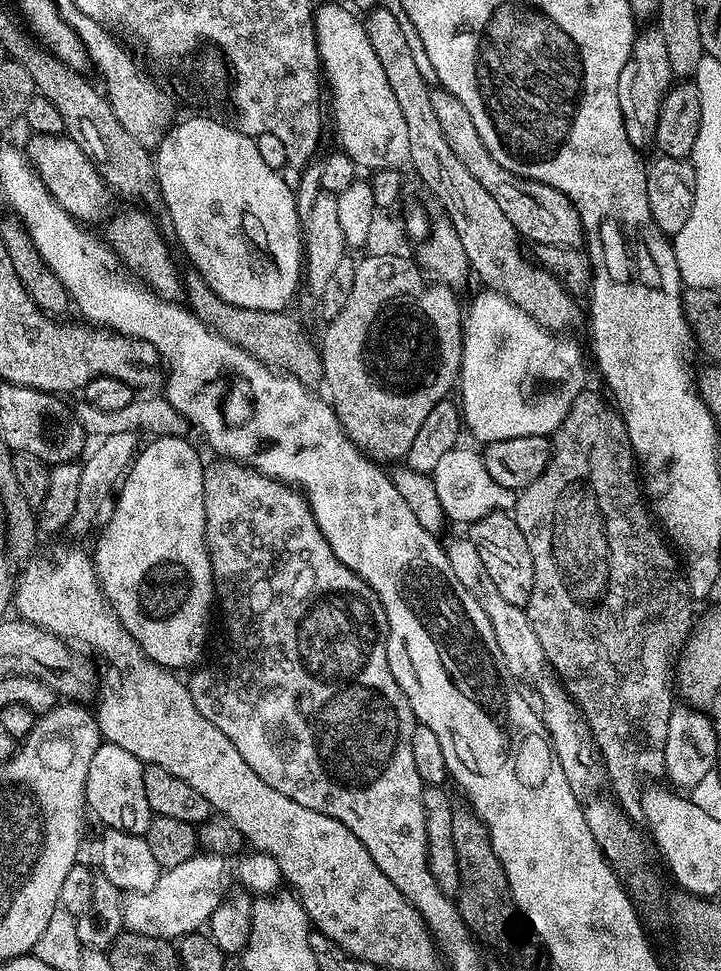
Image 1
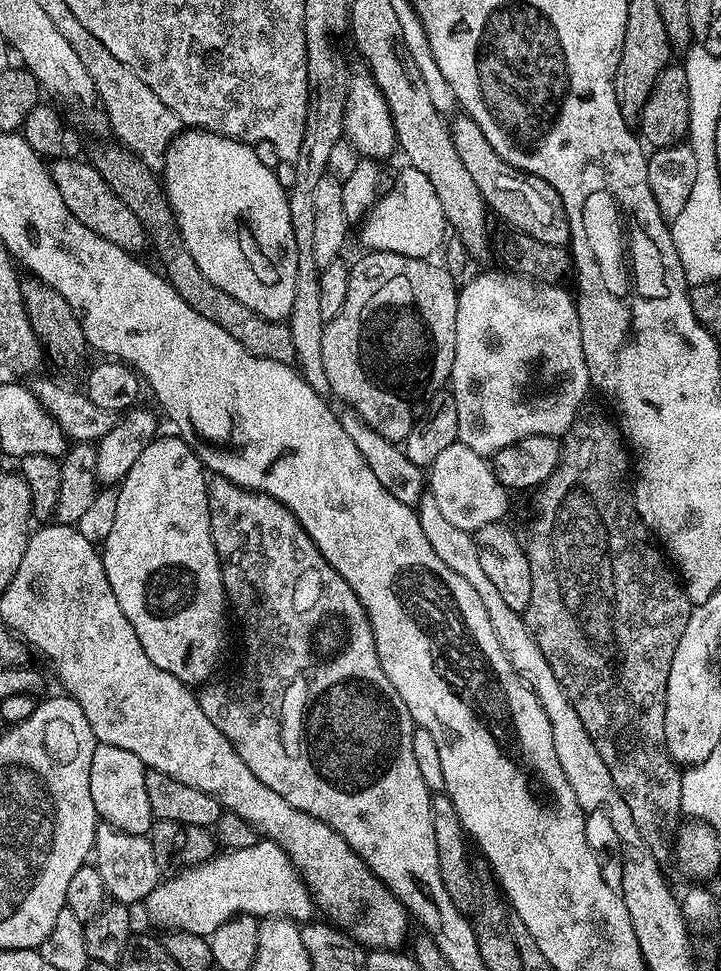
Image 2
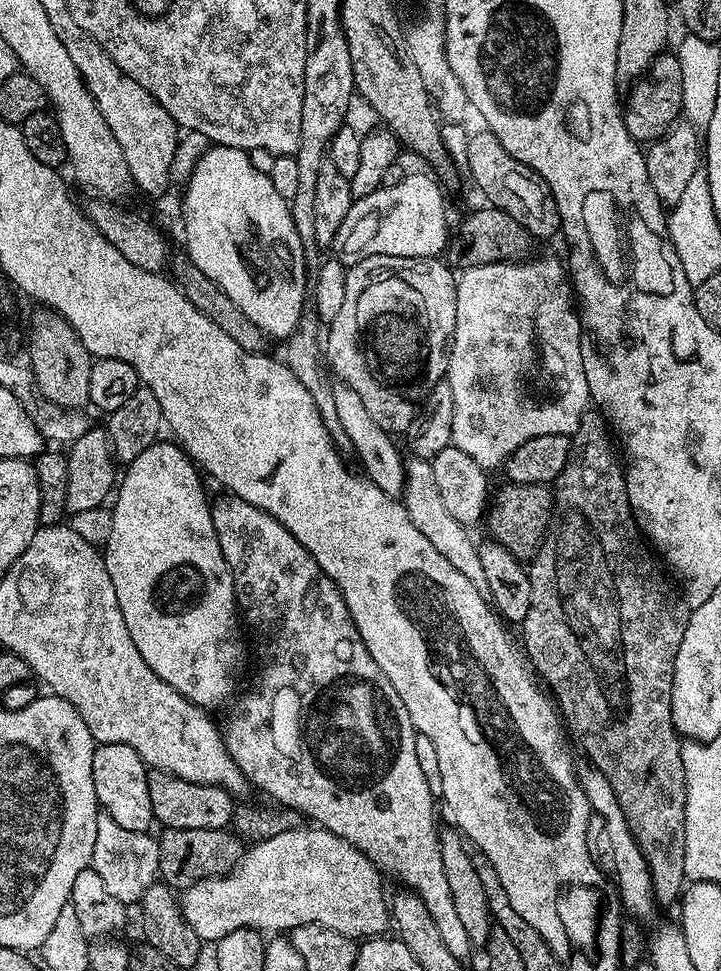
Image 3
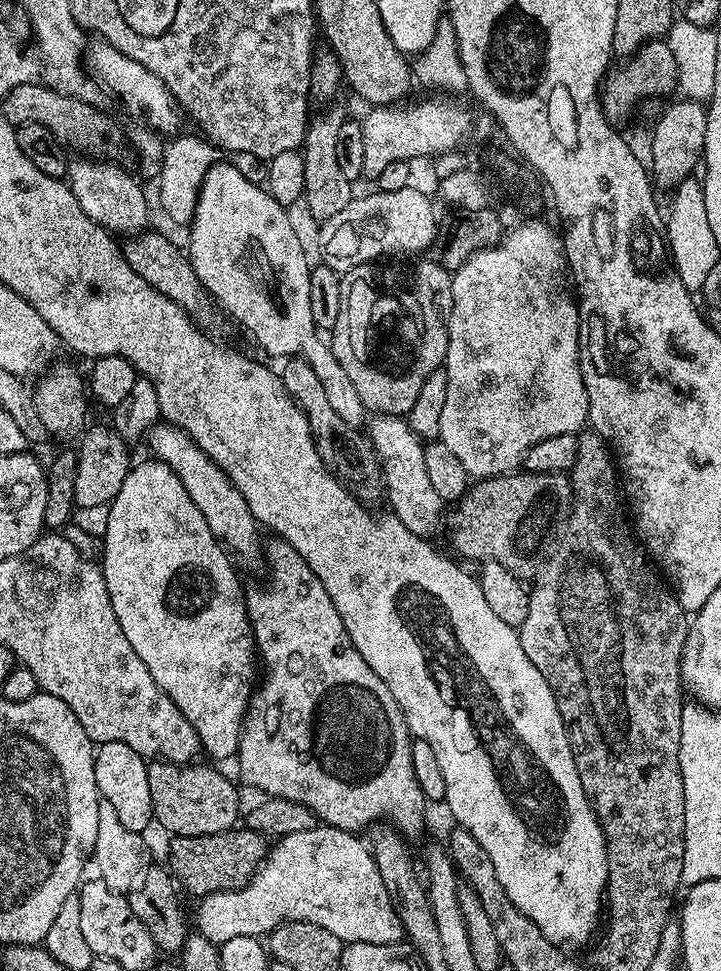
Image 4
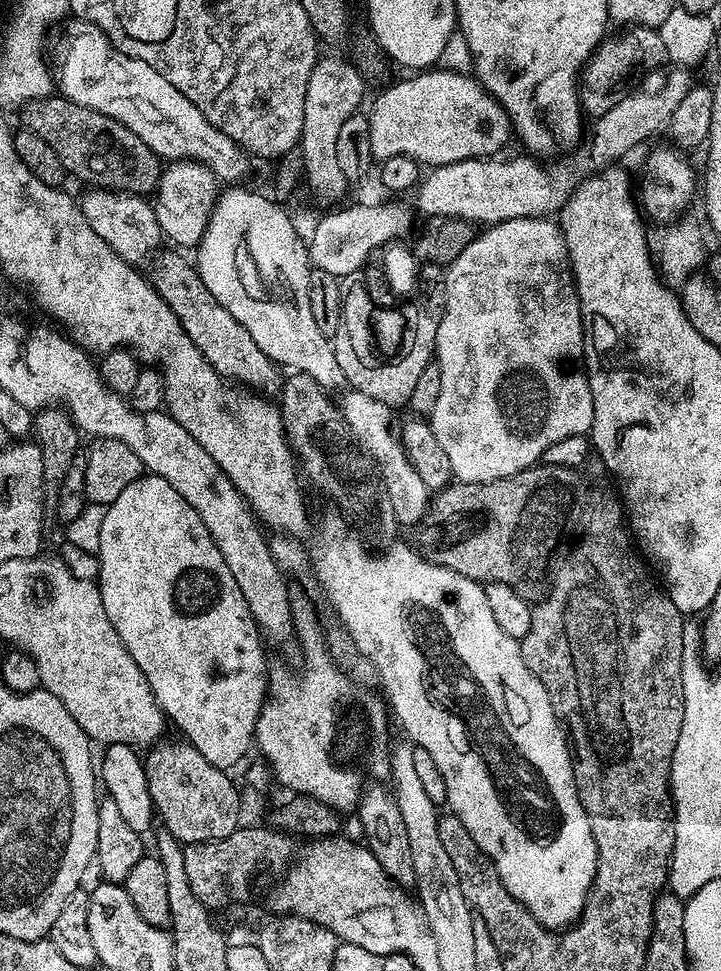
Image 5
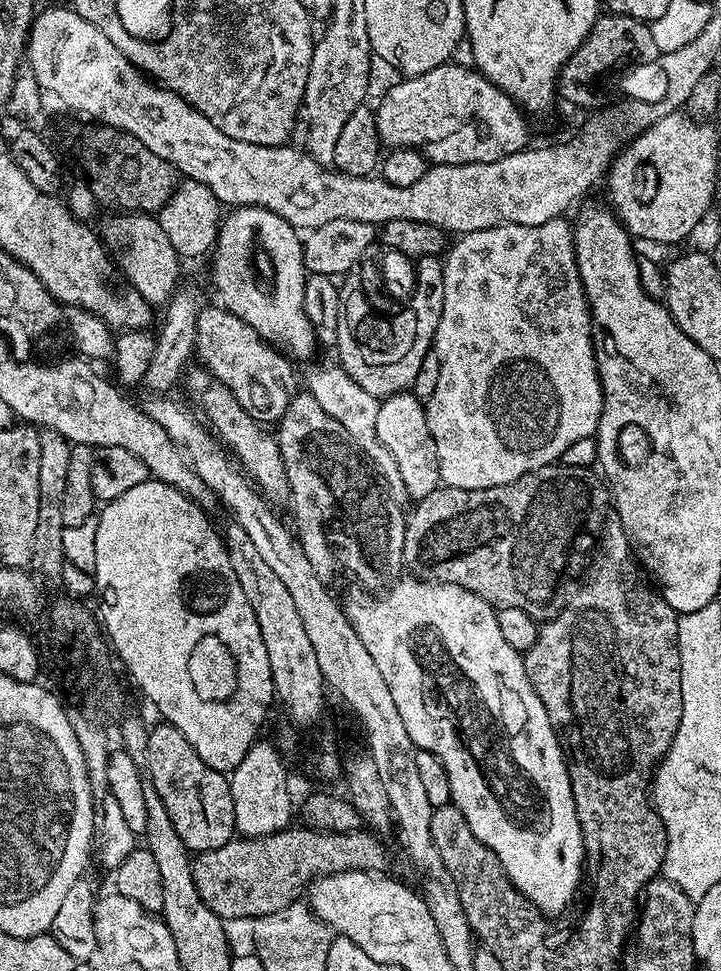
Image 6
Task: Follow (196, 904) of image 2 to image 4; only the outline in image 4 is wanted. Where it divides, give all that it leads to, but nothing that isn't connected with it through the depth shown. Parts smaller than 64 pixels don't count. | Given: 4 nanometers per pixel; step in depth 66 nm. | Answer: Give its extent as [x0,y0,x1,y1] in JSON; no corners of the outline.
[196,823,405,946]

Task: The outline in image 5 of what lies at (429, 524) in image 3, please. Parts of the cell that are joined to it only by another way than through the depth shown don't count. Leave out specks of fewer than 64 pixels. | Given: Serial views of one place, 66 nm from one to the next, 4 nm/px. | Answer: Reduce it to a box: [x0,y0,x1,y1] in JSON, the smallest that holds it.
[338,390,430,525]

